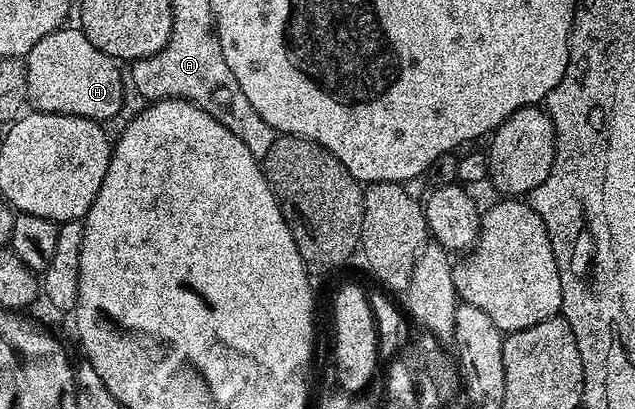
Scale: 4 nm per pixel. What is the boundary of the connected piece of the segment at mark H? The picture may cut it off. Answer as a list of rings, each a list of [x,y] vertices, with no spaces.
[[[61,27],[38,39],[24,61],[31,108],[42,113],[75,113],[91,121],[108,123],[124,105],[125,74],[120,74],[116,58],[98,51],[79,28],[68,28]]]

